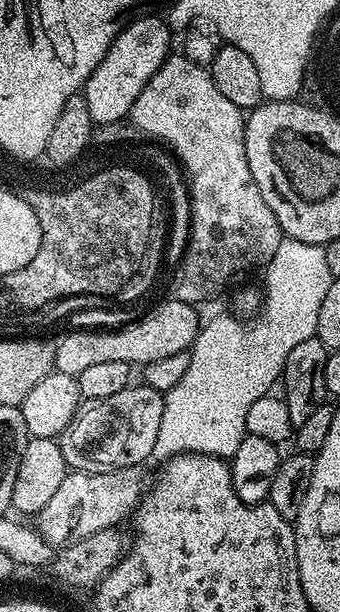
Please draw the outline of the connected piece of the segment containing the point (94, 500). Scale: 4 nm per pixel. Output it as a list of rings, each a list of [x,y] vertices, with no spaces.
[[[143,466],[123,467],[117,471],[103,471],[102,473],[86,473],[85,471],[69,470],[67,477],[58,485],[54,497],[50,497],[47,505],[34,517],[34,526],[43,539],[53,549],[63,549],[69,543],[77,543],[80,539],[90,537],[90,533],[98,533],[107,527],[116,527],[127,520],[135,512],[136,506],[146,494]]]

